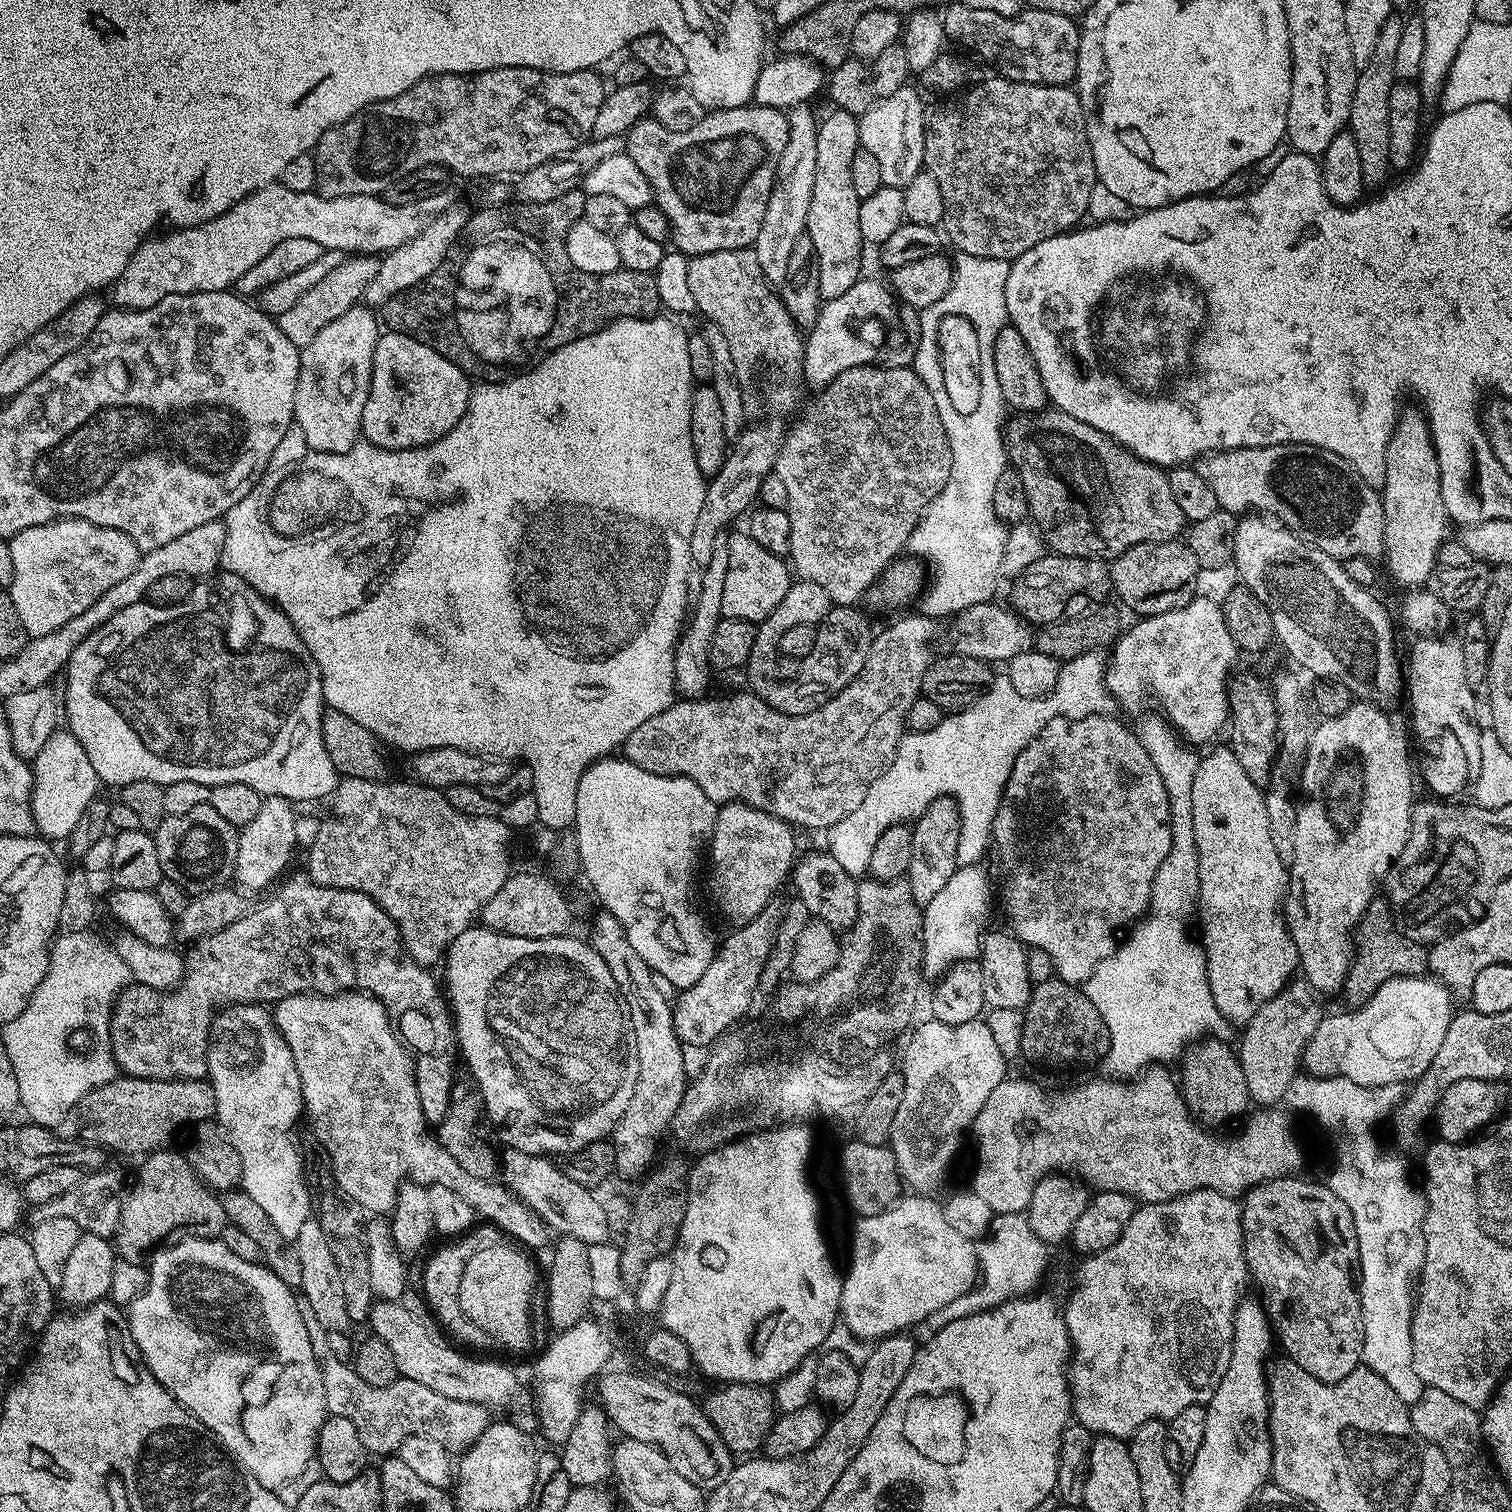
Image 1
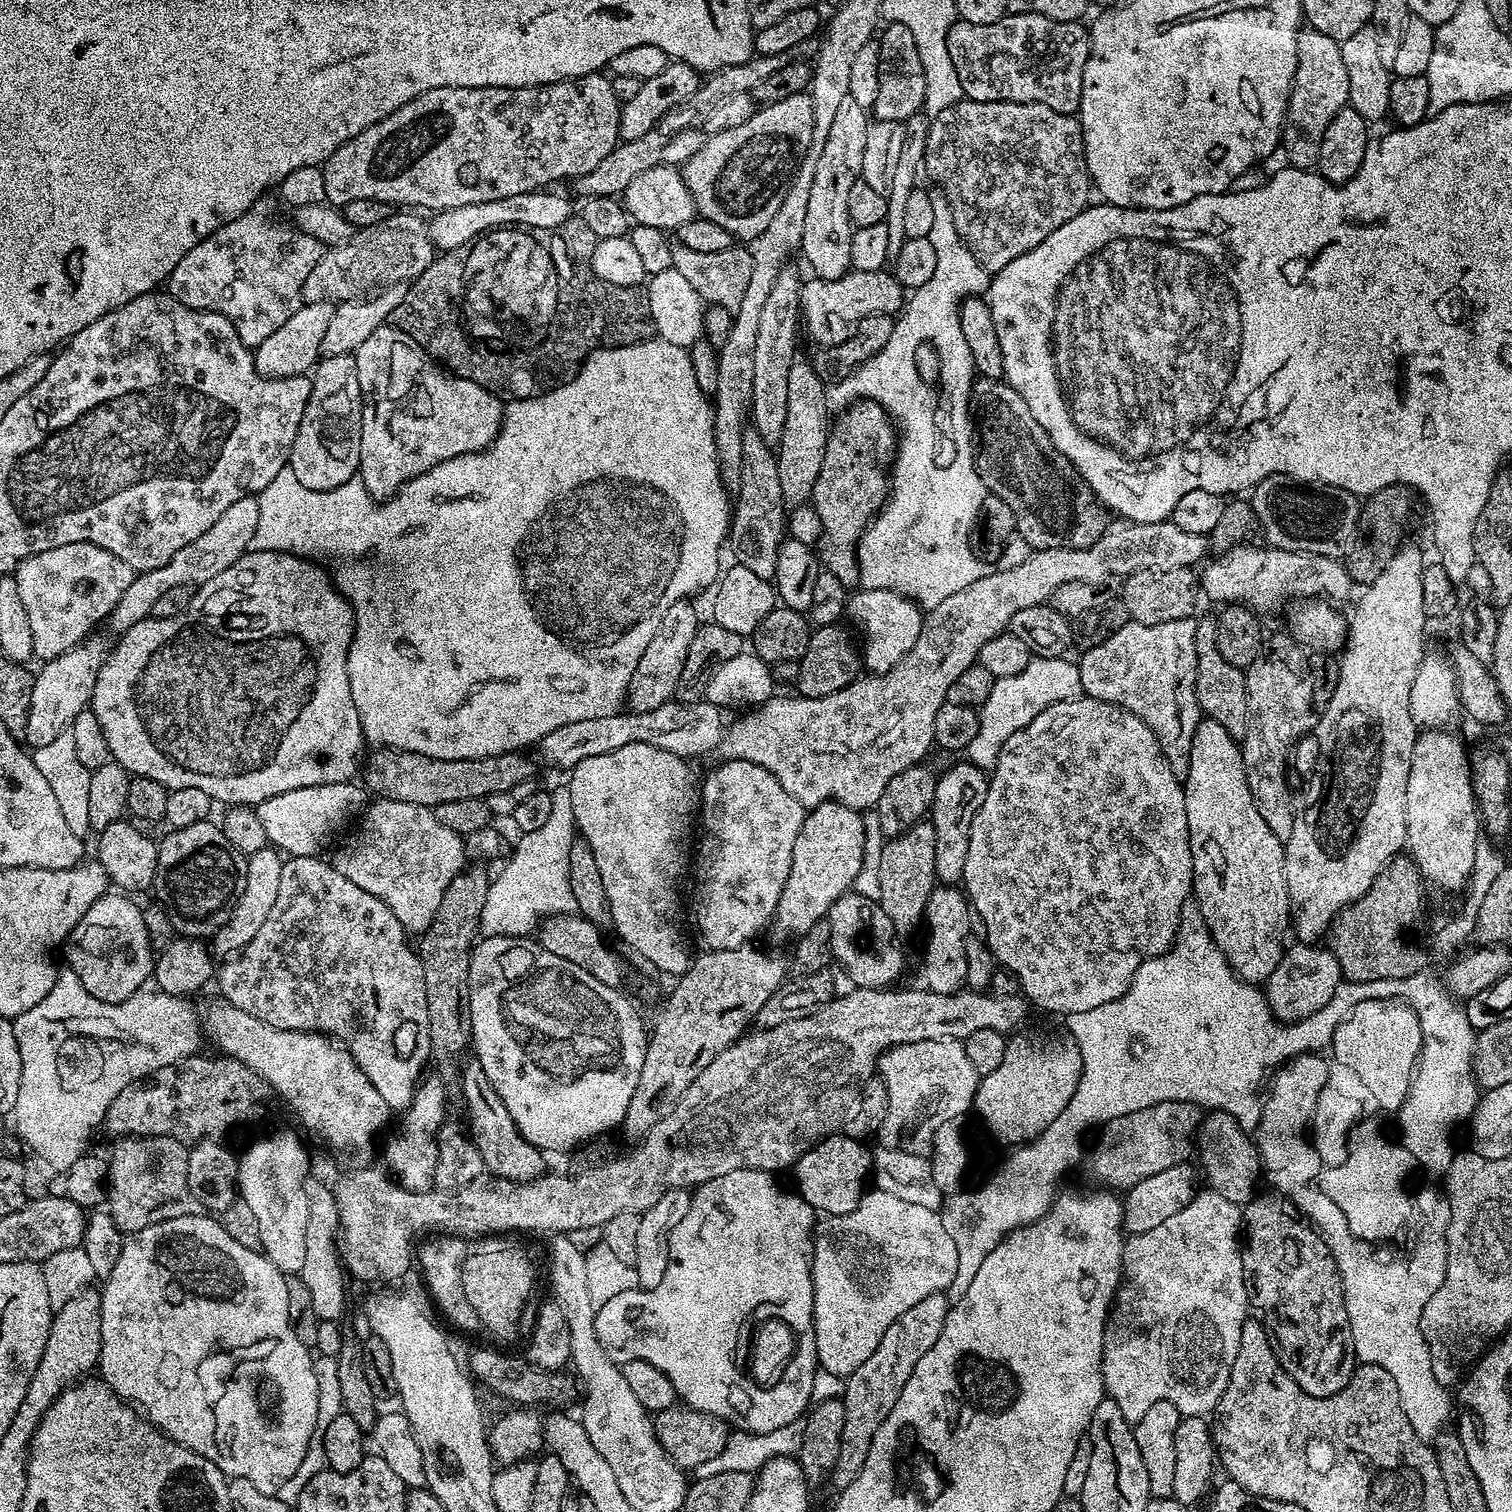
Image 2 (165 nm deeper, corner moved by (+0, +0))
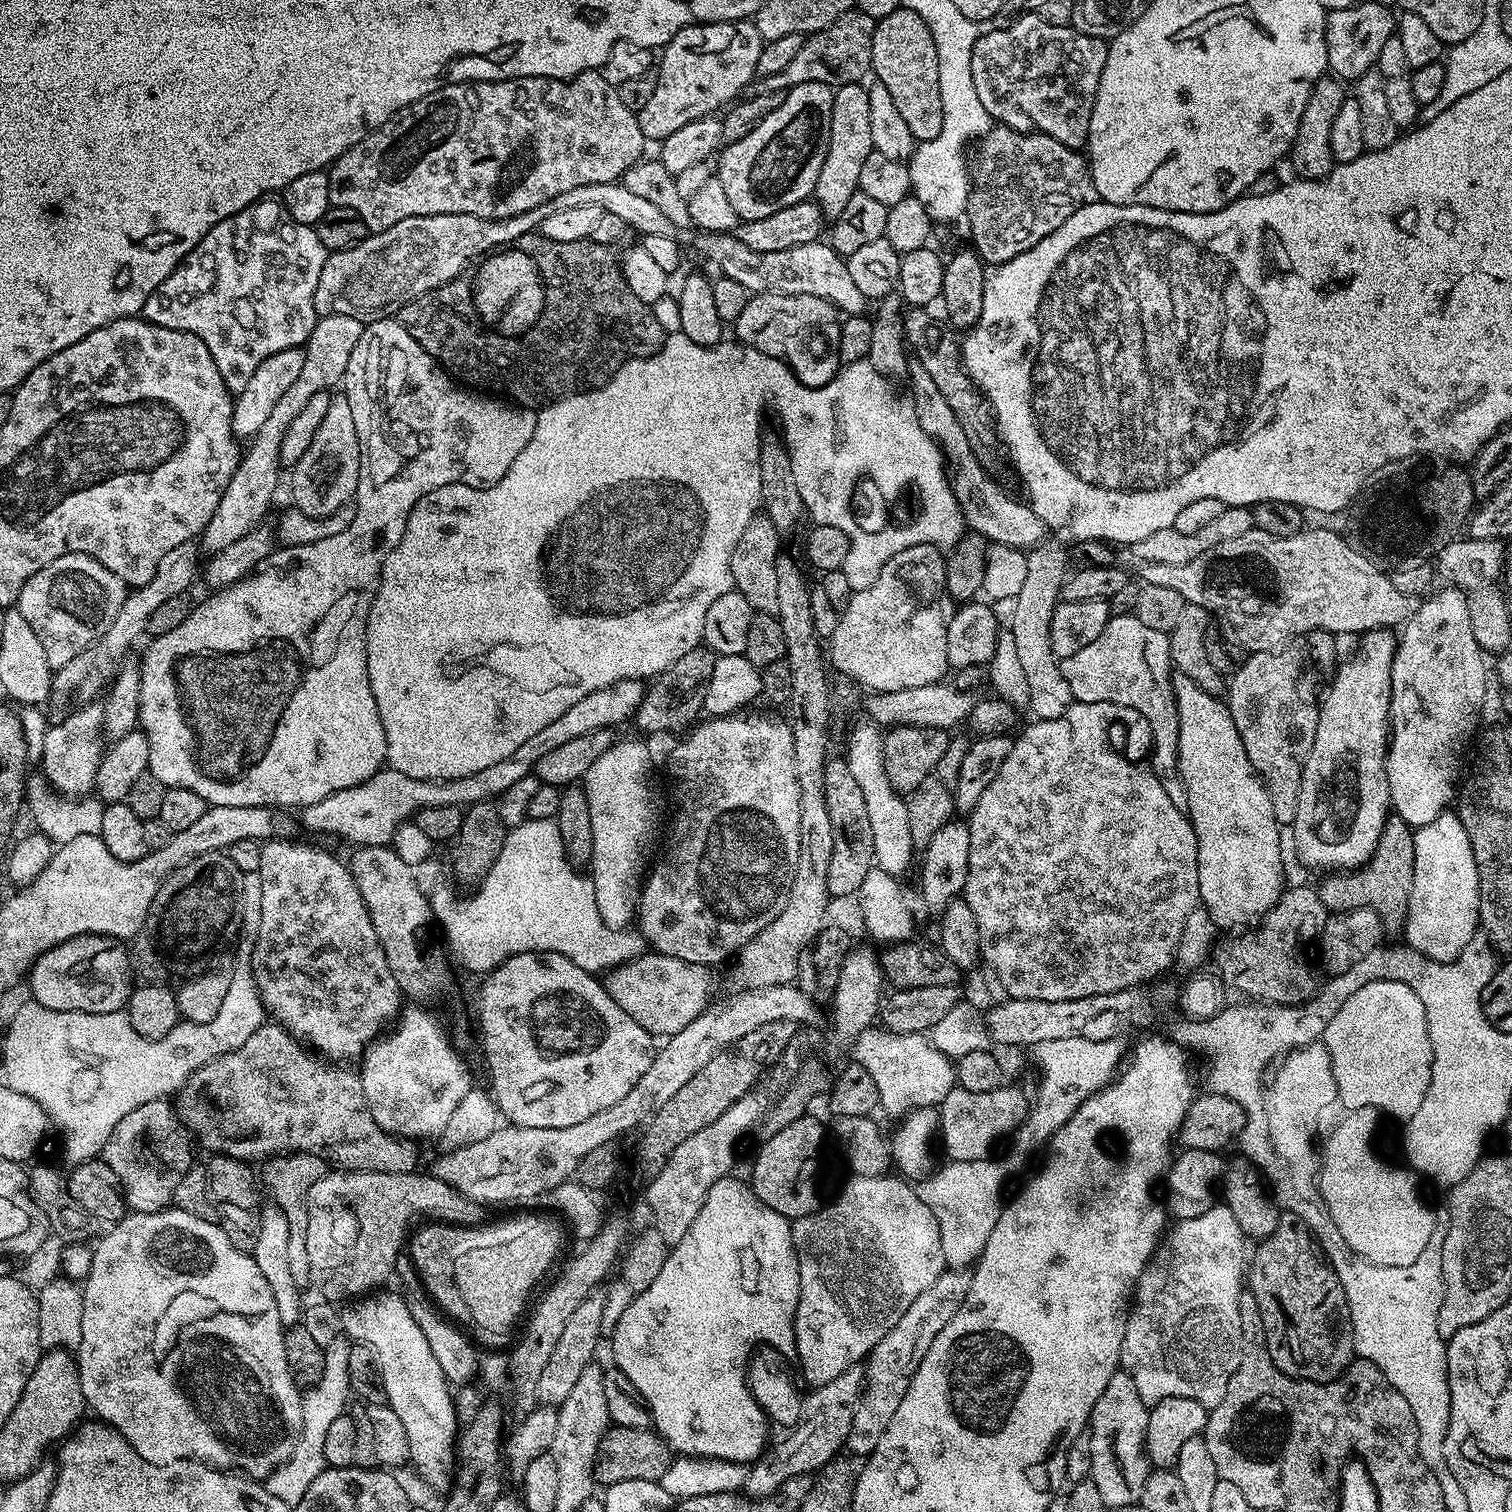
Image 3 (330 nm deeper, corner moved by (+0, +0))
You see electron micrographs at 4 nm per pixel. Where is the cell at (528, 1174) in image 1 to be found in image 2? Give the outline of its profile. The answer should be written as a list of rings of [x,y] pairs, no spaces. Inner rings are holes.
[[[475,1058],[469,1059],[469,1064],[465,1063],[461,1067],[458,1077],[459,1088],[461,1094],[464,1095],[464,1104],[468,1107],[466,1128],[478,1154],[482,1154],[485,1169],[491,1175],[499,1176],[502,1180],[516,1180],[520,1184],[529,1184],[532,1180],[537,1180],[540,1176],[545,1175],[545,1153],[524,1140],[524,1135],[520,1133],[518,1126],[514,1126],[514,1118],[510,1118],[510,1110],[506,1110],[506,1102],[502,1102],[502,1098],[498,1098],[498,1090],[494,1090],[494,1086],[490,1086],[490,1078],[486,1078],[486,1070],[482,1070],[482,1066]]]

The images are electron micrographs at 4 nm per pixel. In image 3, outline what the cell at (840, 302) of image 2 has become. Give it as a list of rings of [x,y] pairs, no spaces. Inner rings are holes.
[[[761,292],[753,295],[746,302],[746,310],[742,310],[742,314],[738,314],[738,318],[734,322],[734,328],[736,328],[735,339],[739,343],[743,344],[745,348],[753,348],[758,350],[762,354],[770,354],[770,358],[778,358],[784,361],[785,364],[791,368],[792,373],[798,377],[802,383],[808,388],[821,388],[826,386],[826,382],[830,382],[836,377],[836,373],[840,371],[842,365],[840,363],[840,324],[838,323],[838,309],[836,305],[826,302],[826,298],[814,298],[810,294],[770,294],[769,292]]]

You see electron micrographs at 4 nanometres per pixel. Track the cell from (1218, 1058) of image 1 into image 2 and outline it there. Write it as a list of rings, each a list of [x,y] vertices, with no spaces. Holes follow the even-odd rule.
[[[1212,1110],[1201,1119],[1198,1129],[1198,1160],[1199,1156],[1203,1179],[1204,1176],[1208,1179],[1207,1187],[1222,1194],[1226,1202],[1243,1206],[1257,1195],[1256,1183],[1262,1180],[1260,1151],[1256,1148],[1255,1142],[1240,1128],[1238,1120],[1229,1112]]]

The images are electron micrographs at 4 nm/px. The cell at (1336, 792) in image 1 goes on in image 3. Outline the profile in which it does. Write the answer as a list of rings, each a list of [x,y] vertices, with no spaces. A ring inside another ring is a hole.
[[[1376,628],[1373,632],[1365,632],[1359,637],[1358,647],[1351,656],[1347,657],[1337,667],[1335,676],[1331,677],[1328,693],[1323,693],[1319,701],[1318,722],[1316,723],[1316,733],[1314,734],[1314,746],[1310,746],[1307,756],[1304,757],[1304,769],[1302,770],[1302,782],[1298,790],[1298,814],[1294,822],[1290,825],[1292,840],[1296,843],[1296,856],[1308,868],[1321,868],[1321,873],[1332,874],[1337,870],[1355,870],[1363,868],[1366,861],[1372,857],[1374,850],[1378,846],[1378,838],[1382,838],[1384,823],[1390,818],[1390,790],[1388,789],[1388,779],[1384,769],[1384,759],[1388,756],[1388,738],[1390,735],[1390,721],[1388,719],[1388,707],[1392,701],[1392,663],[1396,653],[1396,642],[1398,636],[1395,631],[1386,628]]]

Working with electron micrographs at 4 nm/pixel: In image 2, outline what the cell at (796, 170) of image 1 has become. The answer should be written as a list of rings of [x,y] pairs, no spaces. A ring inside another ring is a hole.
[[[785,266],[762,306],[758,338],[754,338],[754,398],[750,422],[763,442],[771,446],[779,445],[786,426],[786,382],[790,382],[792,364],[798,359],[796,335],[802,332],[801,287],[802,276],[792,266]]]

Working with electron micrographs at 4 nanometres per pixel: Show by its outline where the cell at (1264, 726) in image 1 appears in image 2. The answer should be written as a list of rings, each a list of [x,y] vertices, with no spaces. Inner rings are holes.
[[[1199,617],[1195,630],[1196,678],[1195,690],[1200,711],[1211,720],[1225,727],[1233,739],[1241,740],[1248,725],[1248,691],[1245,686],[1245,671],[1231,666],[1218,650],[1218,618]]]

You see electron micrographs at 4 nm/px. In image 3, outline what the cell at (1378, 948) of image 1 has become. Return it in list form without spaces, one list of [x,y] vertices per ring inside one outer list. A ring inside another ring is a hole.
[[[1389,818],[1384,823],[1382,838],[1378,838],[1378,846],[1374,854],[1365,862],[1363,868],[1345,871],[1343,874],[1328,874],[1323,877],[1324,881],[1318,884],[1320,901],[1322,906],[1328,908],[1329,913],[1348,912],[1351,908],[1371,908],[1380,921],[1384,923],[1389,933],[1399,933],[1404,926],[1408,899],[1410,898],[1410,886],[1414,882],[1414,832],[1408,824],[1398,818]]]

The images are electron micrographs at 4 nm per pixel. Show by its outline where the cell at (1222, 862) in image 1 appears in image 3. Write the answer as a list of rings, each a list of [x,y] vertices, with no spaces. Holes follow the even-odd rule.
[[[1179,674],[1173,675],[1172,693],[1176,699],[1176,709],[1178,710],[1178,746],[1176,747],[1176,770],[1188,799],[1186,815],[1192,821],[1192,829],[1198,842],[1198,890],[1200,891],[1200,902],[1203,908],[1208,911],[1210,918],[1216,923],[1217,929],[1236,928],[1232,930],[1244,930],[1249,926],[1255,926],[1264,919],[1264,916],[1278,902],[1281,892],[1286,887],[1284,881],[1284,856],[1280,853],[1280,832],[1281,825],[1274,819],[1274,806],[1270,802],[1268,786],[1264,783],[1259,772],[1250,762],[1246,754],[1246,746],[1242,746],[1242,738],[1238,734],[1238,726],[1234,726],[1234,718],[1230,714],[1227,703],[1220,696],[1207,693],[1199,688],[1190,678]]]

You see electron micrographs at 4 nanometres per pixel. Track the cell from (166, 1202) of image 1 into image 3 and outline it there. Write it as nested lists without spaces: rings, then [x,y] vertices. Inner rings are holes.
[[[167,1099],[146,1102],[146,1106],[138,1106],[138,1110],[130,1110],[118,1126],[110,1134],[104,1147],[102,1158],[118,1174],[118,1182],[124,1191],[124,1201],[132,1212],[162,1212],[172,1204],[174,1190],[178,1190],[178,1182],[182,1182],[182,1174],[194,1166],[192,1160],[192,1142],[194,1136],[187,1124],[180,1119],[177,1109],[168,1105]]]

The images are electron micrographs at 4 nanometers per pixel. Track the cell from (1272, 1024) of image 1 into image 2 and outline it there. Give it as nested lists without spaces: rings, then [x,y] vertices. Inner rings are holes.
[[[1296,942],[1293,945],[1285,951],[1278,966],[1274,966],[1274,974],[1270,974],[1266,982],[1268,1005],[1273,1016],[1281,1022],[1310,1018],[1310,1014],[1322,1010],[1326,1002],[1334,998],[1334,990],[1342,983],[1338,958],[1334,958],[1331,950],[1316,944]]]

